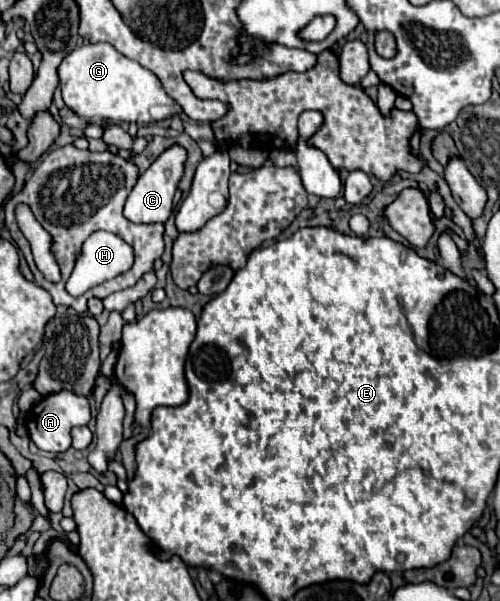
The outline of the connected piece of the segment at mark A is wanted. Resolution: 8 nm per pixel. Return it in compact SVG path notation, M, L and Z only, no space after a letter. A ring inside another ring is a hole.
M61 390L59 394L49 394L43 402L39 402L27 414L27 430L31 440L47 452L65 452L71 446L71 428L83 426L91 420L91 408L87 396L71 394L69 390Z

